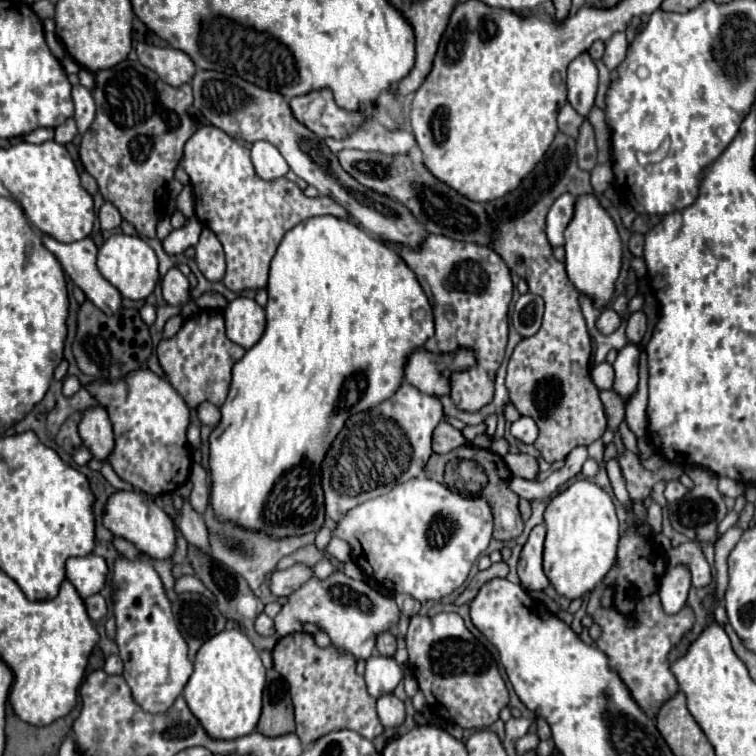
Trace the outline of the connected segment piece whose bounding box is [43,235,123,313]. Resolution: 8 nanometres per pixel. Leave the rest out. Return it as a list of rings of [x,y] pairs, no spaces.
[[[43,235],[43,243],[45,247],[59,259],[63,271],[73,279],[73,283],[87,295],[87,299],[97,307],[101,309],[103,313],[119,313],[121,309],[121,293],[107,281],[101,277],[101,273],[97,271],[97,247],[93,243],[91,237],[83,239],[83,241],[75,241],[75,243],[59,243],[47,235]]]

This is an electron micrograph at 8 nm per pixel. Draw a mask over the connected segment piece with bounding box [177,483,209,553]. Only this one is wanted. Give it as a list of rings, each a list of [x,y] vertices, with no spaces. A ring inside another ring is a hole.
[[[185,483],[181,489],[177,489],[177,493],[183,495],[183,499],[185,499],[185,505],[181,509],[177,527],[181,529],[181,533],[183,533],[183,537],[187,539],[189,545],[197,547],[201,553],[209,553],[209,533],[207,533],[207,527],[205,527],[203,517],[199,513],[195,513],[189,507],[189,503],[187,503],[189,491],[191,491],[191,483]]]

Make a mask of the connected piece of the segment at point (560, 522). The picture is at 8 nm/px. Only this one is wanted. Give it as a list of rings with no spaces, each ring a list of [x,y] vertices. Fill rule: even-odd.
[[[575,479],[567,489],[557,493],[547,509],[545,509],[545,527],[547,527],[547,539],[545,539],[545,553],[543,553],[543,569],[549,581],[553,583],[555,591],[567,599],[577,599],[589,593],[597,583],[603,581],[603,577],[613,567],[613,561],[617,557],[617,543],[619,543],[619,521],[615,515],[613,499],[591,479]]]

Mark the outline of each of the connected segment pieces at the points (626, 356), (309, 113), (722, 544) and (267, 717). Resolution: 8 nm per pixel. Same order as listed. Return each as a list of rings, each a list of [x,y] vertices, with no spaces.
[[[631,343],[625,345],[619,351],[613,369],[615,369],[613,391],[625,401],[631,399],[637,393],[637,383],[639,383],[639,347]]]
[[[329,89],[311,91],[303,97],[293,97],[289,101],[289,107],[293,111],[293,117],[319,137],[347,137],[365,119],[365,107],[355,113],[341,109],[335,105],[333,93]]]
[[[733,525],[715,545],[715,569],[717,569],[715,585],[717,585],[719,601],[723,599],[723,591],[727,589],[727,557],[733,551],[733,547],[737,545],[737,541],[741,539],[741,535],[743,535],[743,529]]]
[[[269,671],[267,689],[263,695],[263,715],[257,731],[267,737],[279,737],[295,731],[293,703],[289,697],[287,681],[275,671]]]

